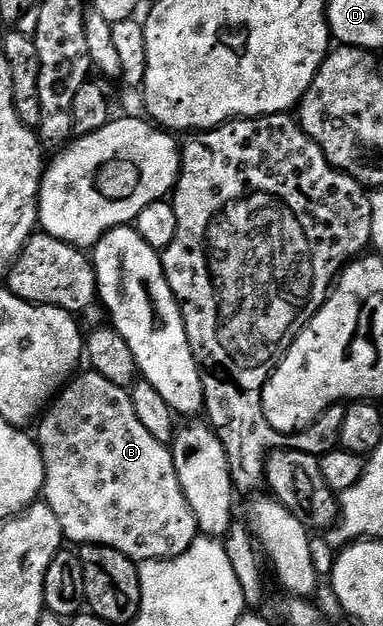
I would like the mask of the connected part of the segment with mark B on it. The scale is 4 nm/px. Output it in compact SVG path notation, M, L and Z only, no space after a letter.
M80 373L74 380L68 382L59 391L46 413L38 419L39 434L37 433L37 441L47 477L47 483L43 485L42 497L47 506L53 508L53 516L57 516L57 521L61 524L61 532L68 543L79 542L78 544L83 546L108 546L117 552L121 552L136 564L149 560L163 560L181 556L181 552L185 552L185 548L189 548L193 544L193 540L200 537L200 533L197 528L197 520L193 520L193 512L185 500L185 492L181 492L181 484L177 480L177 468L173 464L173 456L168 443L158 442L147 431L145 424L141 424L141 420L137 420L137 411L133 408L133 400L124 387L113 384L113 380L105 380L105 376L100 374L86 373Z

